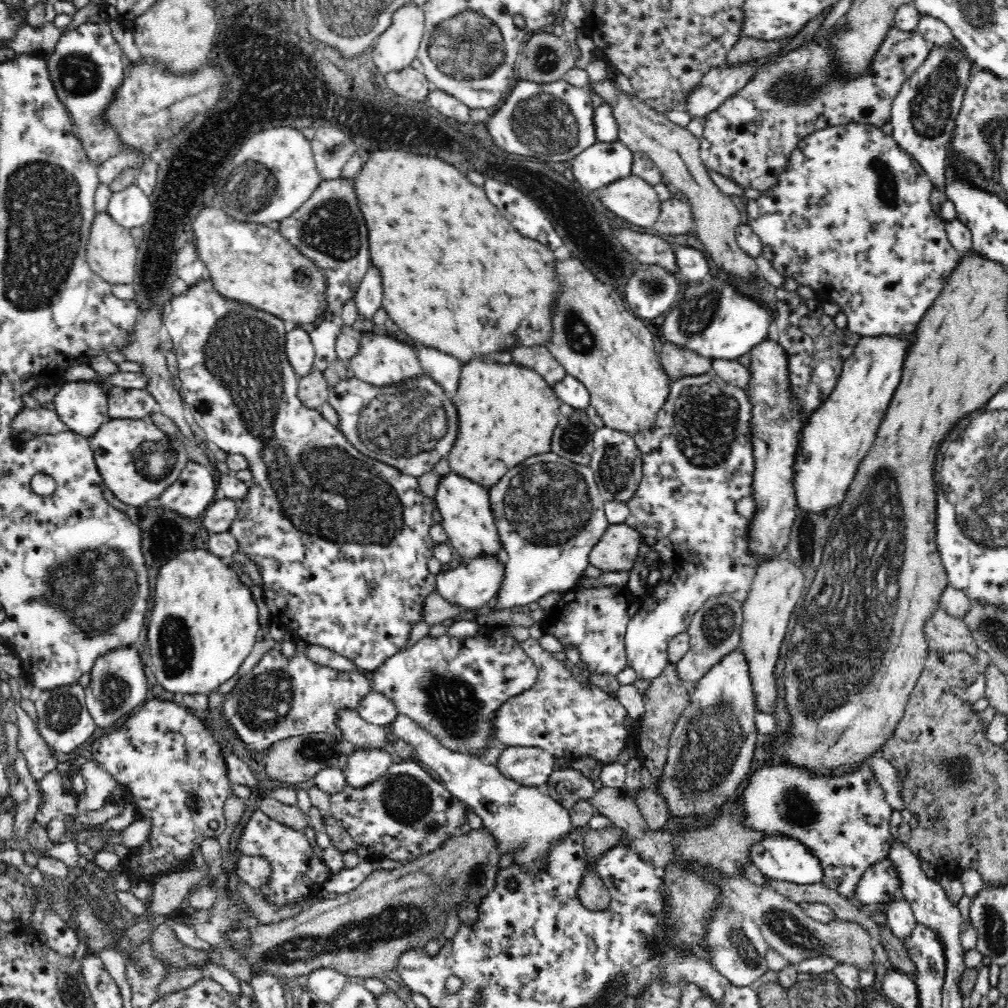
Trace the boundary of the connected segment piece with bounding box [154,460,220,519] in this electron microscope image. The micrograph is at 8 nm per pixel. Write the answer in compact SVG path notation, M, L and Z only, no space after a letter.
M189 460L178 480L154 502L178 515L196 519L199 514L205 513L218 497L220 496L216 496L216 480L210 470Z

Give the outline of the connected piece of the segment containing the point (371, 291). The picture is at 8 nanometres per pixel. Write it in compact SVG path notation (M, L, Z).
M372 262L369 270L362 276L362 282L360 282L360 287L358 288L354 302L356 302L356 307L359 312L360 325L370 325L374 312L382 307L383 304L383 288L382 282L380 282L380 272L376 268L372 268Z

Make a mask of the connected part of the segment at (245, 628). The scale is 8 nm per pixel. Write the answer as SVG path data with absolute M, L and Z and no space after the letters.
M205 546L178 552L172 560L160 566L154 584L152 614L144 627L146 662L168 692L208 694L216 691L220 684L224 684L238 672L256 642L258 630L262 628L253 591L255 588L237 566L212 554Z

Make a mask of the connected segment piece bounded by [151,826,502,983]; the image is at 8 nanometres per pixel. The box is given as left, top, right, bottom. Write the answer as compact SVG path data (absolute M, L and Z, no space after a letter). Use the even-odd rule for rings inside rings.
M484 826L471 829L462 834L458 833L434 850L432 853L419 856L398 868L375 870L360 883L358 888L344 894L338 894L334 899L320 896L314 899L307 909L301 910L295 917L271 922L264 921L264 925L251 930L251 949L247 957L240 955L232 947L221 946L213 952L206 953L184 945L174 931L166 923L156 924L151 934L151 943L155 956L163 962L173 966L186 964L203 965L202 960L209 958L212 962L224 966L231 974L248 983L254 970L269 970L272 974L282 978L296 978L306 976L310 970L316 968L333 968L345 974L349 980L358 978L384 978L384 971L394 970L398 964L398 954L410 948L424 947L428 940L437 938L445 926L446 914L450 908L457 906L461 922L474 924L478 918L478 904L480 900L494 888L494 880L498 874L498 862L501 857L498 841Z

